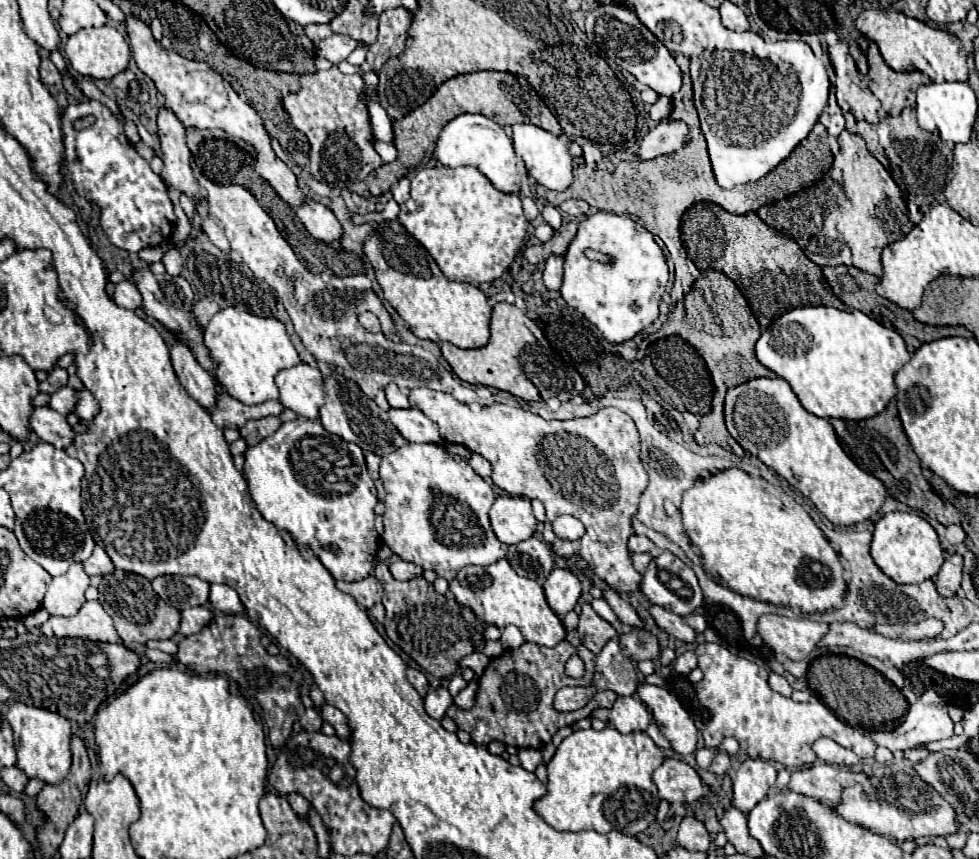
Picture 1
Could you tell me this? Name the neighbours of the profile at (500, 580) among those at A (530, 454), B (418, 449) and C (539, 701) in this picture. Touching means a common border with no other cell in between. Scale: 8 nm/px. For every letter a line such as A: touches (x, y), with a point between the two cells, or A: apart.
A: apart
B: touches (475, 565)
C: touches (544, 645)

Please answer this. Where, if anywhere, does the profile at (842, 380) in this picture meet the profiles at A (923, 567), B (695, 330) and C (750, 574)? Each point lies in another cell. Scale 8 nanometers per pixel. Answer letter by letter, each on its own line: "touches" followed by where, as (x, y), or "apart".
A: apart
B: touches (758, 359)
C: apart

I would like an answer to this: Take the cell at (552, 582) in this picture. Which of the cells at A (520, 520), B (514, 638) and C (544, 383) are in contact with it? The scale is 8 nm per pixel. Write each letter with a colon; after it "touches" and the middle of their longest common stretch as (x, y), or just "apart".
A: apart
B: apart
C: apart

